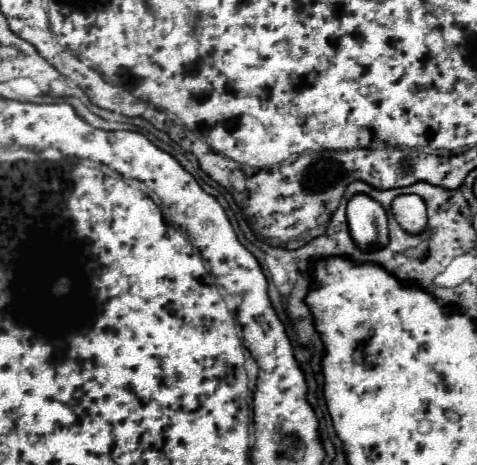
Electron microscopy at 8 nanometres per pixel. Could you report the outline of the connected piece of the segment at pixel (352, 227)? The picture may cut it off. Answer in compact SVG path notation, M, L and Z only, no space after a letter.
M356 194L346 208L348 230L360 250L376 250L388 244L384 208L366 194Z

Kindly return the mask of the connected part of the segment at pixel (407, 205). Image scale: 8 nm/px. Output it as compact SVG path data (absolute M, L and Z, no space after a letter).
M396 196L392 202L392 214L408 234L420 234L426 228L426 206L420 196Z

